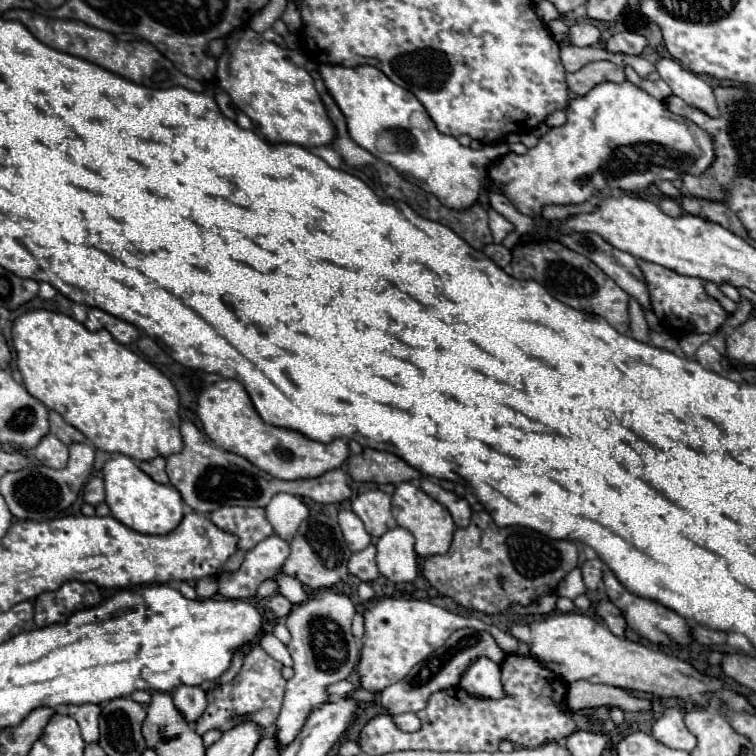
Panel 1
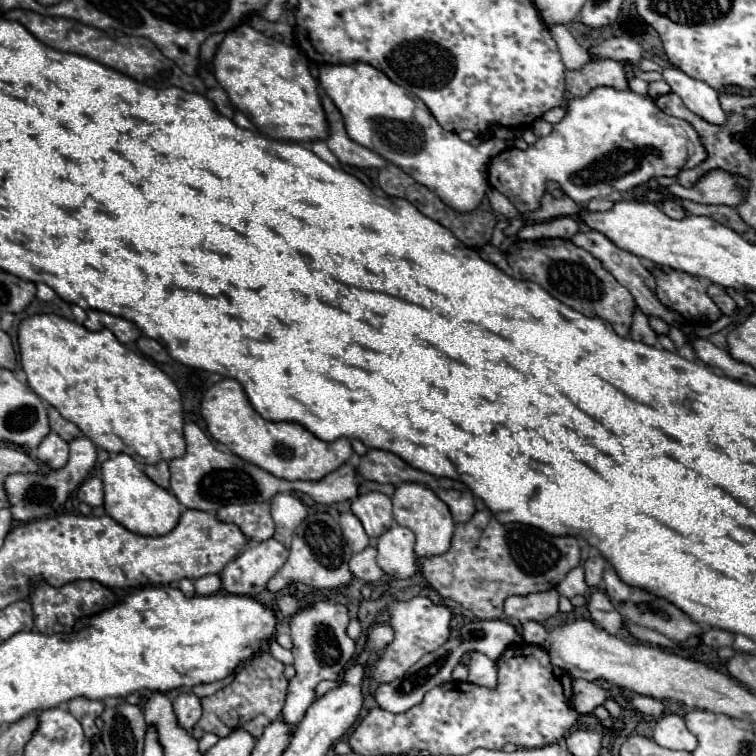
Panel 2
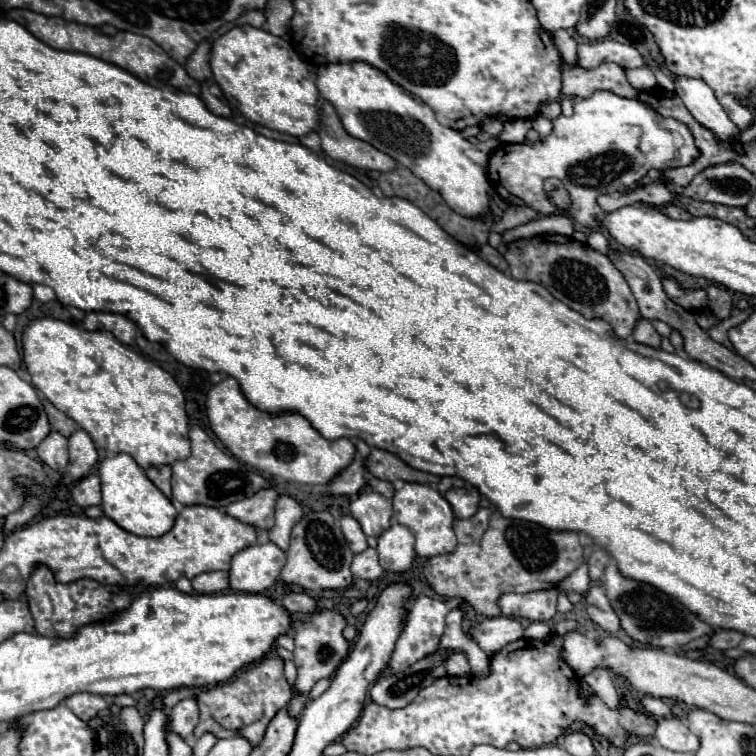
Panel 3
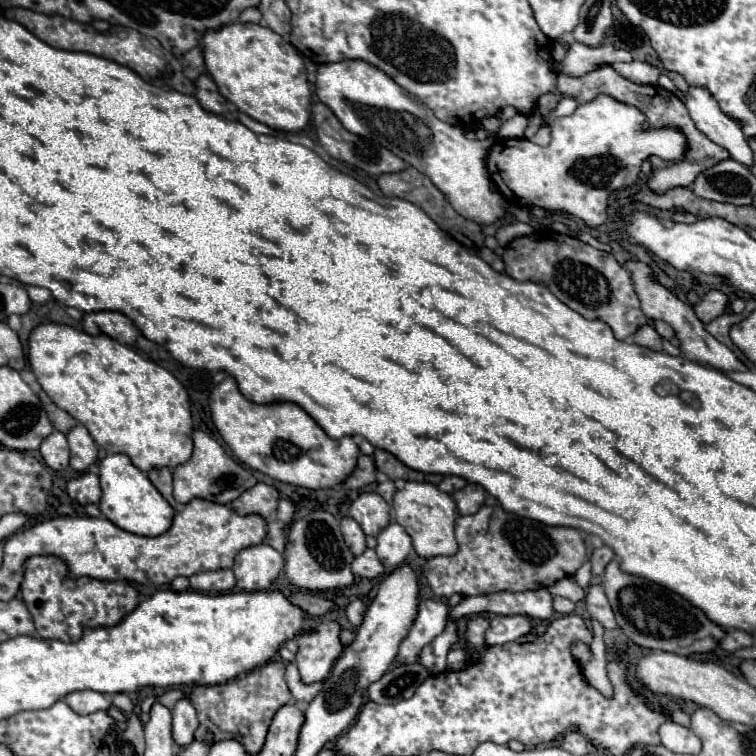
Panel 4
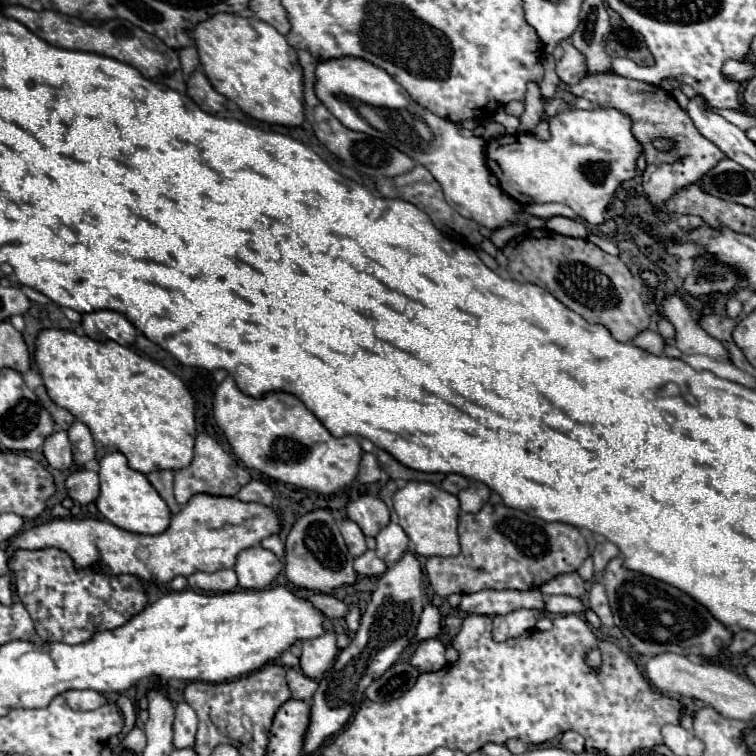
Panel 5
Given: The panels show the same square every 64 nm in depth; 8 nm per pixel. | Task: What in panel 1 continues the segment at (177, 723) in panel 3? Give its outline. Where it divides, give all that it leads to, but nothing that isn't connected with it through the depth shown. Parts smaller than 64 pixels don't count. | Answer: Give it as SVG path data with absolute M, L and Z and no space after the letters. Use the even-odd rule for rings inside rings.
M178 686L174 692L174 704L188 722L196 722L208 704L206 690L202 686Z

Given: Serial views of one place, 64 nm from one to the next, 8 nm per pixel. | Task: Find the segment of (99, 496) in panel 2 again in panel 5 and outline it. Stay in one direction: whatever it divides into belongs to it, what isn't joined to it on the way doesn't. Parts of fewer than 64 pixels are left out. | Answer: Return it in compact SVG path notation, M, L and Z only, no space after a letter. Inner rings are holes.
M80 468L80 470L72 472L72 474L66 478L66 490L68 490L68 496L70 496L74 502L90 504L90 502L94 502L94 500L98 498L98 494L100 494L98 474Z

